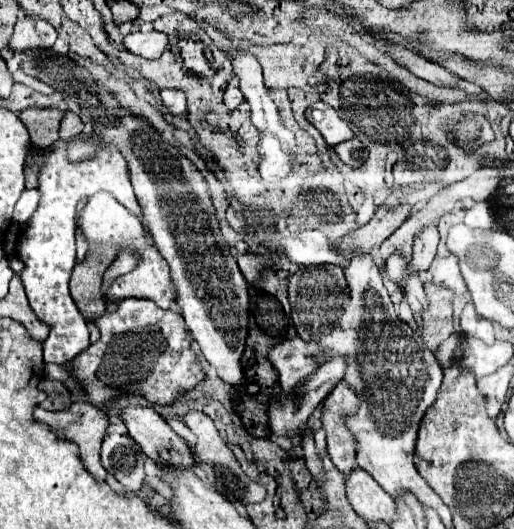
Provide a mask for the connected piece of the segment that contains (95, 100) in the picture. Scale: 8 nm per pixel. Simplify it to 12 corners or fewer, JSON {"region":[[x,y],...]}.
{"region":[[55,50],[21,54],[129,164],[187,330],[223,382],[247,280],[203,174]]}

